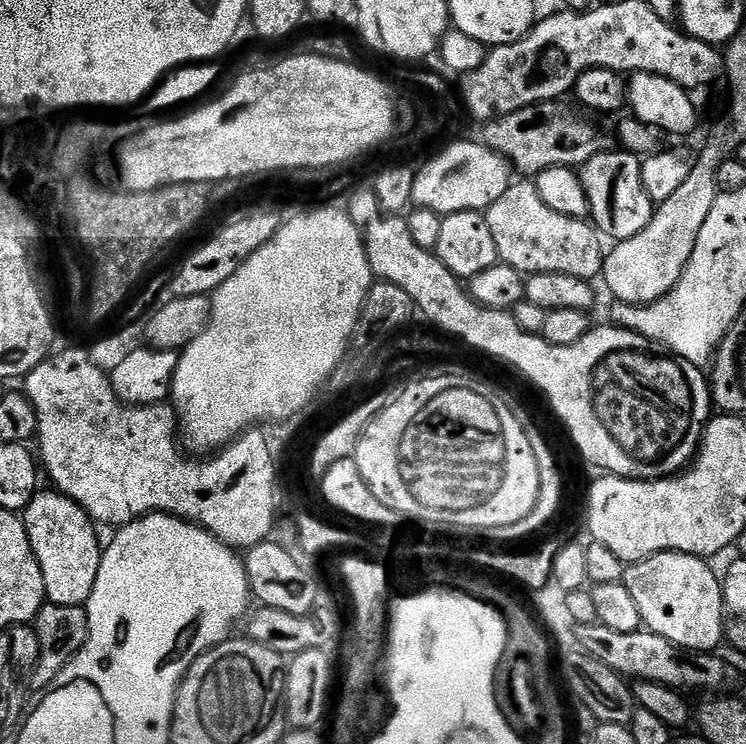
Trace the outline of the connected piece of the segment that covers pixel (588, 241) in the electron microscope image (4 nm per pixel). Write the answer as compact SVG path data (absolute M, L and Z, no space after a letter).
M528 178L521 181L521 184L513 182L506 194L486 209L490 231L498 246L499 263L508 264L521 274L570 274L595 281L595 276L597 279L601 275L606 257L605 249L600 249L601 233L587 219L575 220L558 214L558 210L550 210L542 202L535 183Z

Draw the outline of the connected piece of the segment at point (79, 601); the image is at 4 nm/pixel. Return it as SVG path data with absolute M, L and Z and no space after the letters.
M49 490L37 491L36 497L24 507L22 519L34 558L42 570L47 603L58 606L87 605L98 578L102 540L96 537L97 525L91 516L68 496Z

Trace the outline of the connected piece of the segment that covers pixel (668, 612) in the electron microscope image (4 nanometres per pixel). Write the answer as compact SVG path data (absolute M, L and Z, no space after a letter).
M660 552L656 556L646 558L637 564L630 564L625 567L624 579L622 583L626 586L626 590L630 590L630 595L634 598L634 603L638 605L638 614L640 615L640 623L647 631L658 634L662 638L666 638L666 642L674 642L676 648L683 648L689 652L699 652L701 654L711 653L726 636L726 613L724 611L724 589L722 587L722 580L719 575L712 573L712 568L707 559L699 556L687 556L685 552Z

